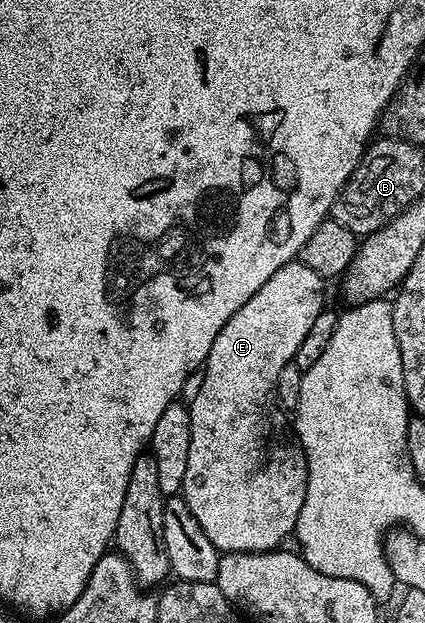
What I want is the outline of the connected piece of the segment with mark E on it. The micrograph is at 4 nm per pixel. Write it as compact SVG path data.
M298 259L278 267L278 271L274 271L274 275L270 275L270 279L266 279L266 283L262 283L262 287L258 287L258 291L254 291L254 295L250 295L246 307L238 307L238 311L234 311L234 315L230 315L230 323L226 323L226 327L222 327L222 331L218 331L218 339L214 339L214 347L210 347L210 355L204 360L201 387L194 401L188 405L190 411L190 463L186 463L186 479L182 496L190 507L190 511L194 511L194 519L198 519L202 531L206 531L210 543L214 543L214 547L221 554L271 553L273 549L281 548L287 537L289 540L295 534L298 515L302 511L302 503L306 499L308 460L305 459L304 451L299 444L293 443L291 440L289 440L290 442L284 441L283 435L280 434L280 413L272 406L272 396L276 393L280 372L287 365L293 364L298 347L302 347L302 339L306 339L306 334L314 324L314 319L318 319L318 315L326 307L324 285L326 285L325 278L320 277L318 271L310 271L310 267L306 267Z

